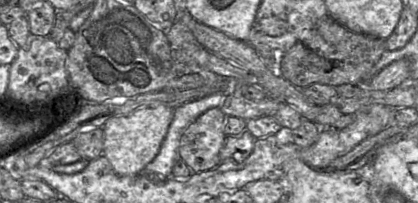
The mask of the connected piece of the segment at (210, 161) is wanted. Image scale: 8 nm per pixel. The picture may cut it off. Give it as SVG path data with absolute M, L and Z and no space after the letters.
M219 107L208 109L183 132L178 155L193 172L214 169L221 162L220 149L226 138L225 117Z

